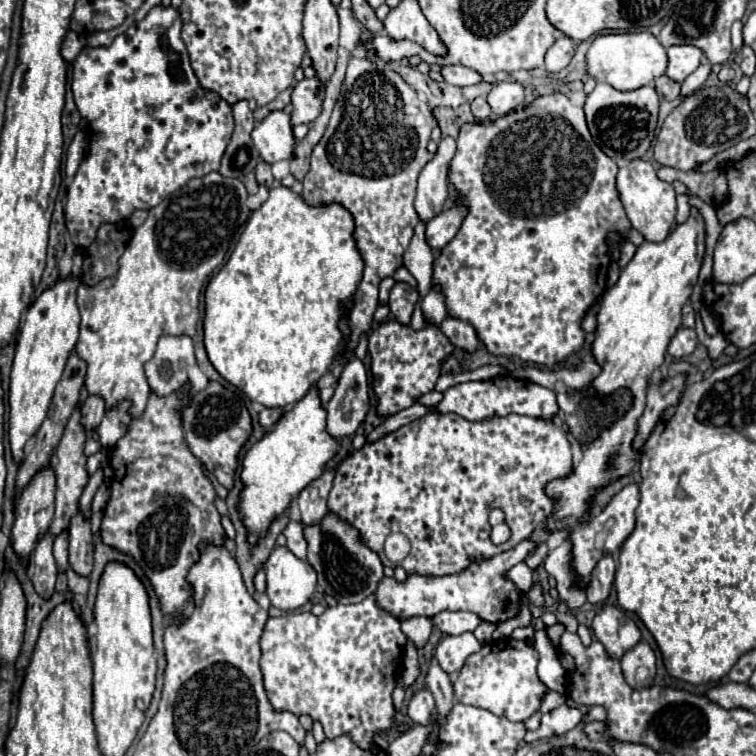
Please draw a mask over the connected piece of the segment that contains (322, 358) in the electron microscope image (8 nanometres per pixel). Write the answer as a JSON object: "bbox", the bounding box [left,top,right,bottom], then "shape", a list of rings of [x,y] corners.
{"bbox":[203,186,363,408],"shape":[[[277,186],[269,190],[269,198],[261,204],[259,210],[255,210],[231,254],[231,258],[227,260],[227,264],[211,278],[211,282],[207,284],[205,290],[205,320],[203,320],[203,328],[205,328],[205,348],[209,354],[211,364],[215,366],[215,370],[233,386],[237,386],[239,390],[243,390],[247,394],[247,398],[251,402],[259,402],[267,408],[287,408],[295,402],[299,402],[311,386],[315,386],[319,382],[319,378],[323,374],[329,372],[329,366],[333,362],[333,358],[337,356],[337,350],[343,342],[343,334],[337,326],[337,322],[341,322],[341,314],[345,314],[345,318],[349,316],[349,310],[345,310],[345,302],[351,302],[357,286],[361,282],[361,274],[363,274],[363,258],[361,252],[357,250],[357,242],[353,238],[353,230],[355,230],[355,222],[353,216],[349,214],[349,210],[345,210],[341,204],[333,202],[333,204],[325,204],[325,206],[309,206],[301,194],[295,194],[291,188],[285,186]]]}

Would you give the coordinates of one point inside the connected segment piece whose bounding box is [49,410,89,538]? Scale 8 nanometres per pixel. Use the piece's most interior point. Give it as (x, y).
(71, 475)

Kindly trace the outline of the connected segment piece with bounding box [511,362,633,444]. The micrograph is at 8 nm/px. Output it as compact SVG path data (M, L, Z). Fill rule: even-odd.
M591 362L591 364L581 364L575 370L573 368L561 368L561 370L555 370L555 372L527 366L527 368L515 370L511 376L521 378L521 380L529 380L533 384L539 384L539 386L545 386L545 388L553 390L555 396L557 396L559 410L565 414L565 422L567 422L569 432L573 434L573 438L579 444L589 444L599 436L599 432L603 428L607 428L611 422L621 418L633 406L633 394L625 388L617 390L613 396L601 396L601 394L595 396L595 390L591 388L591 382L599 372L601 372L601 366L597 362Z

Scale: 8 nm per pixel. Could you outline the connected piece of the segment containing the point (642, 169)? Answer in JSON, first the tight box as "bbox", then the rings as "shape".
{"bbox":[617,160,675,242],"shape":[[[631,160],[617,172],[617,192],[627,212],[627,218],[635,230],[639,230],[649,242],[663,242],[675,226],[675,190],[669,182],[657,178],[655,168],[645,160]]]}

